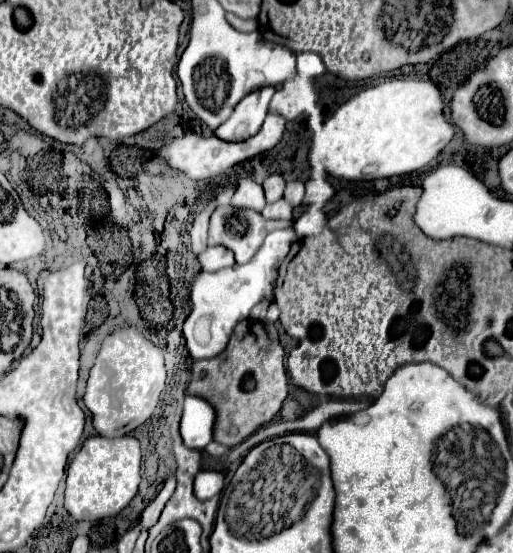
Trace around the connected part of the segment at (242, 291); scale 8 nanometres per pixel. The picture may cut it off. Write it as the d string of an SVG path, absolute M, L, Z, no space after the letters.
M293 225L287 229L277 229L265 237L263 245L257 249L257 253L249 263L233 265L215 273L205 273L205 271L197 273L191 287L193 309L183 325L183 337L187 341L187 351L191 359L209 359L219 355L225 349L233 333L233 327L239 321L247 319L255 305L259 305L261 301L267 303L275 301L275 283L277 283L279 265L283 263L293 243L297 241L299 237Z

